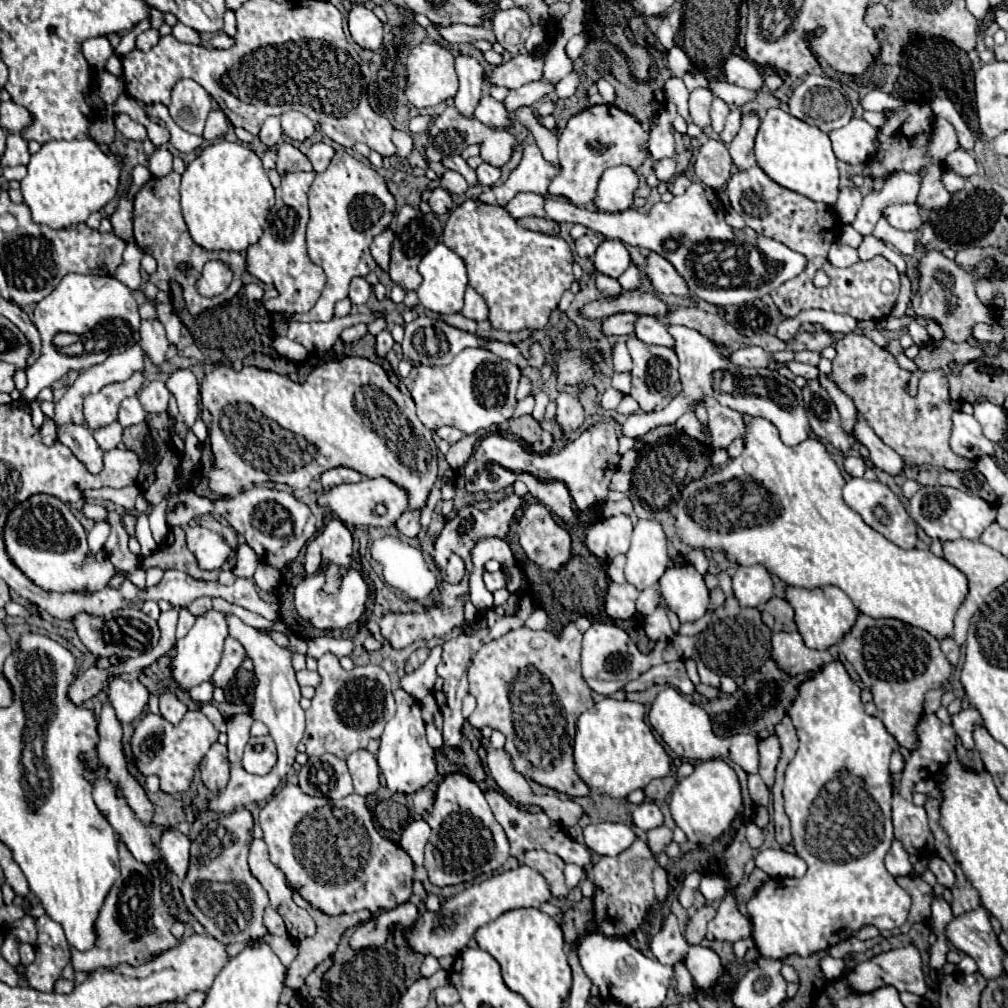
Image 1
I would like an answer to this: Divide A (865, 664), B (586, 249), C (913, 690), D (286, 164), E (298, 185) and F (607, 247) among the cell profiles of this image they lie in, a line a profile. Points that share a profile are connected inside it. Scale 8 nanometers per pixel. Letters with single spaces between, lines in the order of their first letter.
A C
B
D
E
F

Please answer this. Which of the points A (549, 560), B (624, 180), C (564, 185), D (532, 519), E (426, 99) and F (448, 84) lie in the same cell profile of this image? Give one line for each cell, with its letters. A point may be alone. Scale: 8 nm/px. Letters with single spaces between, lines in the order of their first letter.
A D
B
C
E F

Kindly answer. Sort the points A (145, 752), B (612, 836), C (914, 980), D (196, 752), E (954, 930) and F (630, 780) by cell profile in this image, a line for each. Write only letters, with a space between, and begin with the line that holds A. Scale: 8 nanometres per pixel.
A D
B
C
E
F

